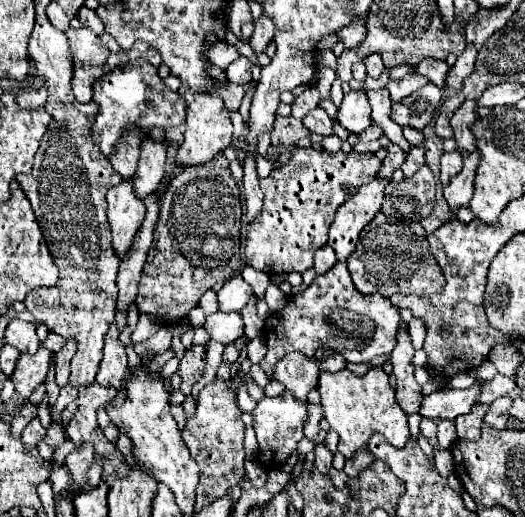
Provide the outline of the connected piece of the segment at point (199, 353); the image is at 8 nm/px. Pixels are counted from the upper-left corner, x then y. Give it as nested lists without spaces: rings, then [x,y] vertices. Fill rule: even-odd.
[[[192,346],[190,350],[186,350],[178,366],[178,374],[182,376],[180,390],[184,396],[190,396],[192,386],[202,378],[204,366],[206,366],[206,346]]]

